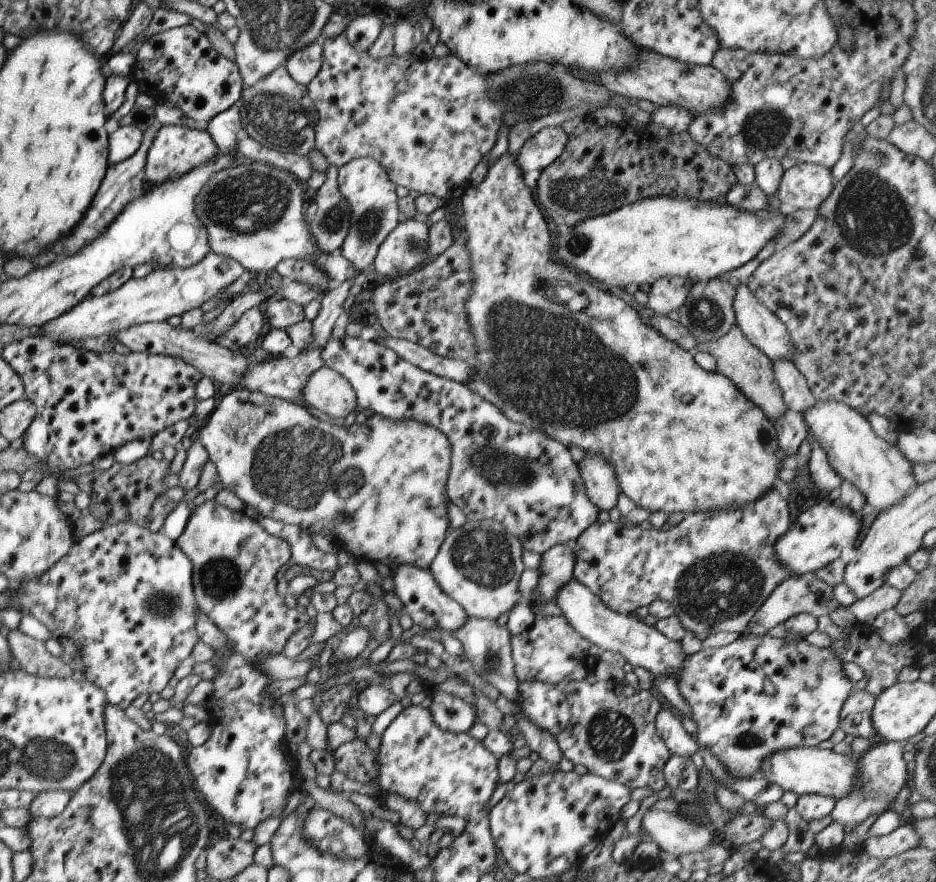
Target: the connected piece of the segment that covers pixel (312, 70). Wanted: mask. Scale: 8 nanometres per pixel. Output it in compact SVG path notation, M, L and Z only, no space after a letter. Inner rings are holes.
M321 40L311 42L301 50L295 50L284 62L284 69L295 82L306 86L319 72L321 64Z

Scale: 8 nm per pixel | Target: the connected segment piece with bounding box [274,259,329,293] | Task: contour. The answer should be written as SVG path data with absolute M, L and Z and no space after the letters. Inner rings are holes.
M287 259L278 262L274 269L284 281L307 282L323 293L328 291L327 276L319 265L315 266L298 259Z

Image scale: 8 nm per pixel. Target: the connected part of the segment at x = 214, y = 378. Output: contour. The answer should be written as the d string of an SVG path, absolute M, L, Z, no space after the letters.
M167 321L157 323L143 323L137 326L131 326L127 330L119 330L115 336L115 340L120 342L128 348L130 352L144 352L147 354L171 356L171 358L181 358L183 362L189 363L201 376L209 378L216 386L221 384L229 384L234 389L241 388L241 380L243 380L243 374L247 370L247 360L239 353L231 352L222 346L219 346L216 342L207 342L203 336L201 336L202 326L199 325L196 329L185 330L183 326L172 326Z

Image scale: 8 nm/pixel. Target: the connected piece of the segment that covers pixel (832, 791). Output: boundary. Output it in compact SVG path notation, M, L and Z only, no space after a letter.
M798 747L771 754L762 761L761 776L777 785L783 792L797 795L817 794L837 801L848 794L854 786L857 758L842 756L835 750L819 750L816 747Z

